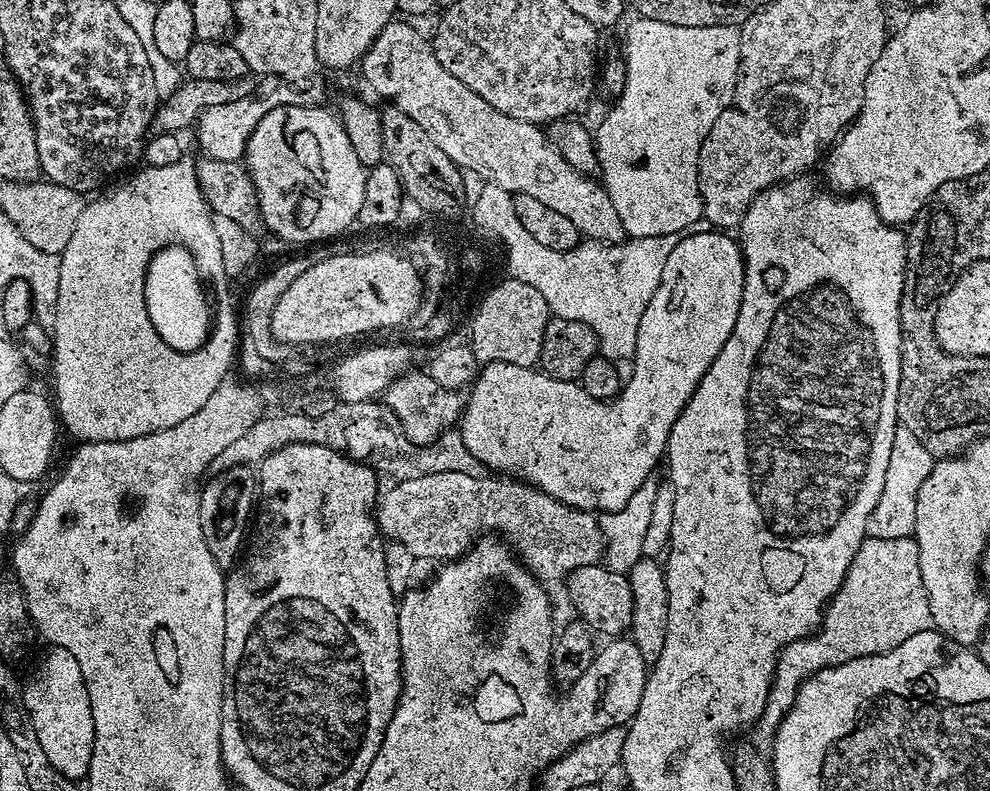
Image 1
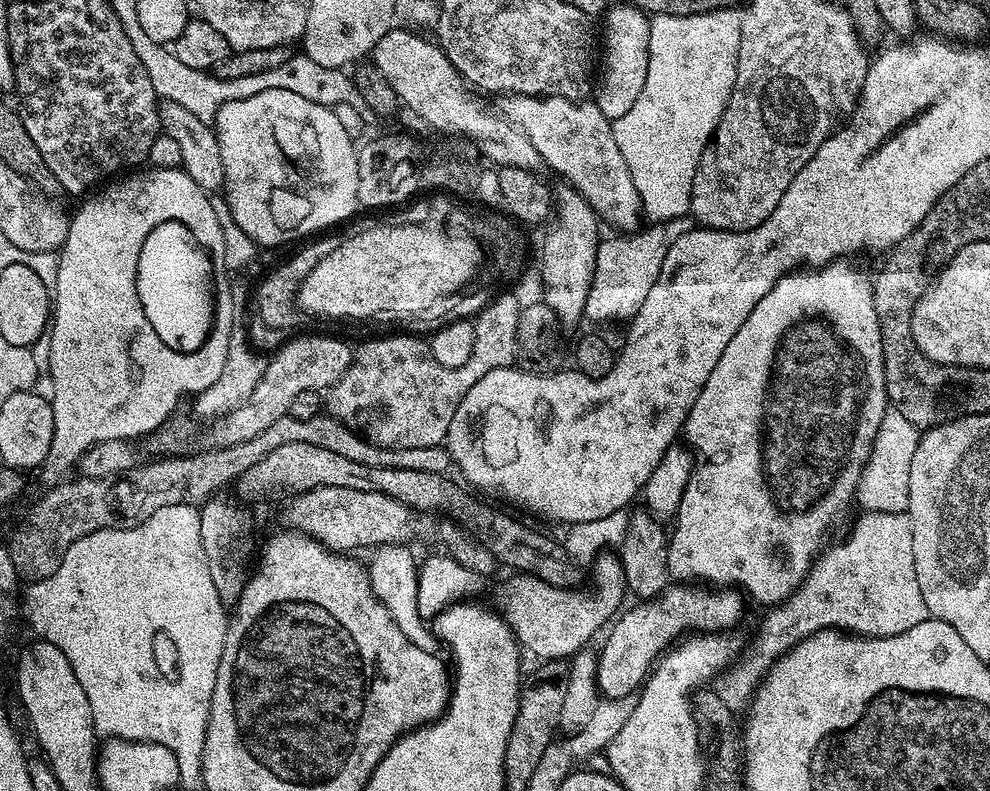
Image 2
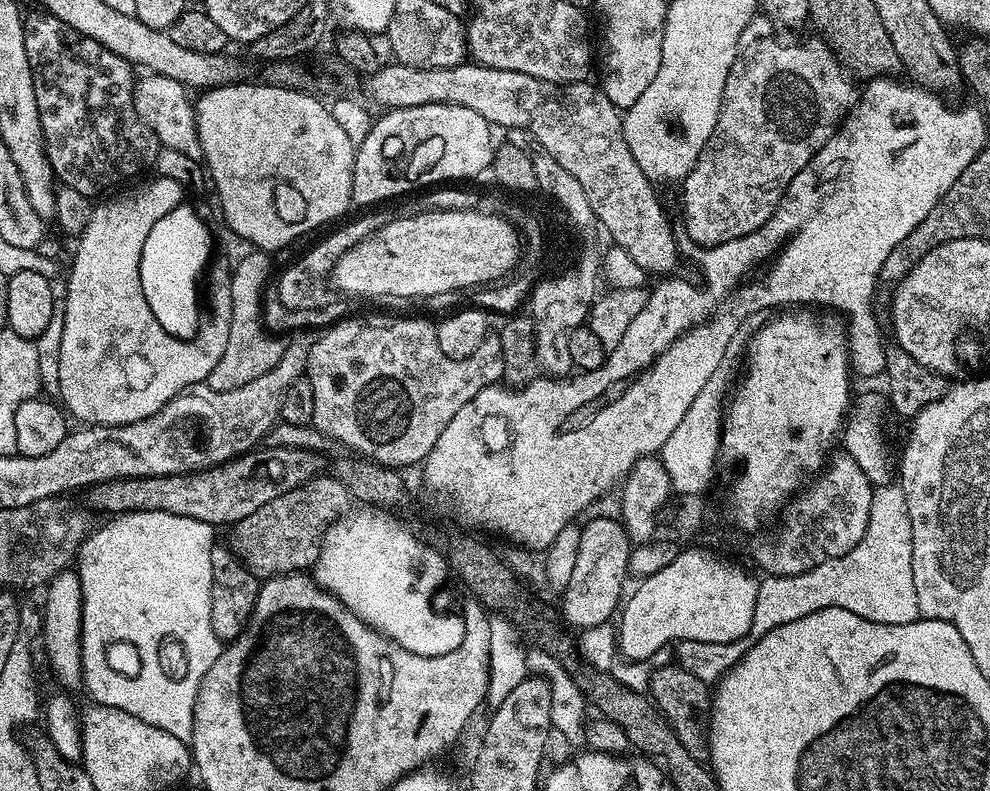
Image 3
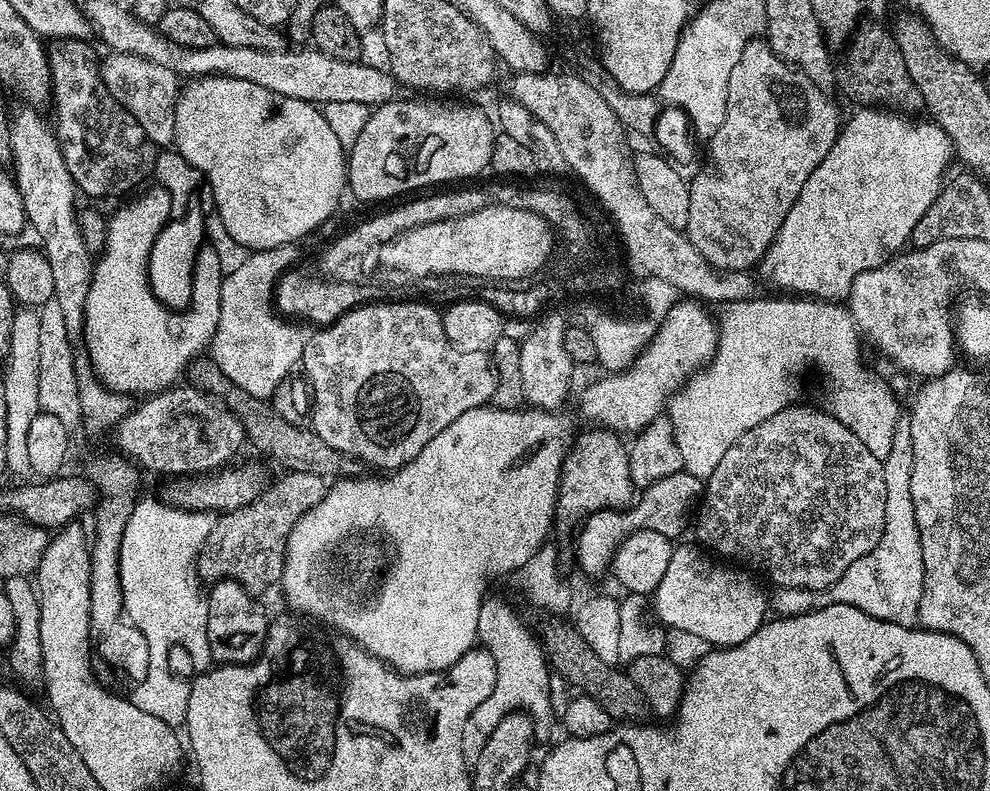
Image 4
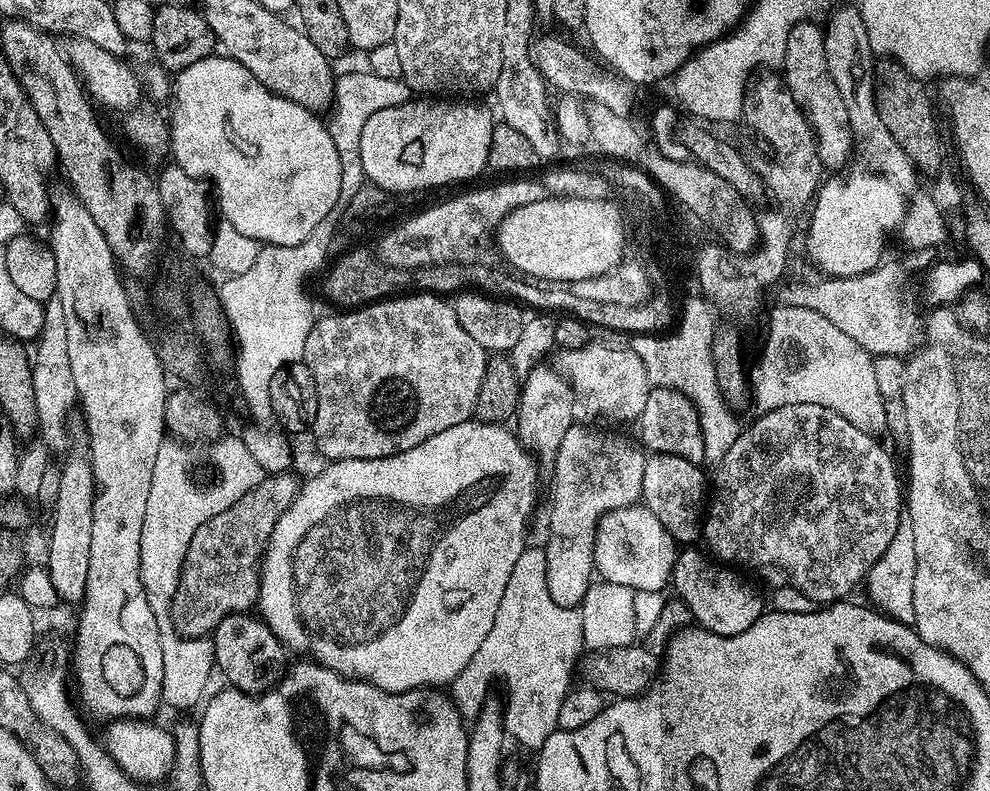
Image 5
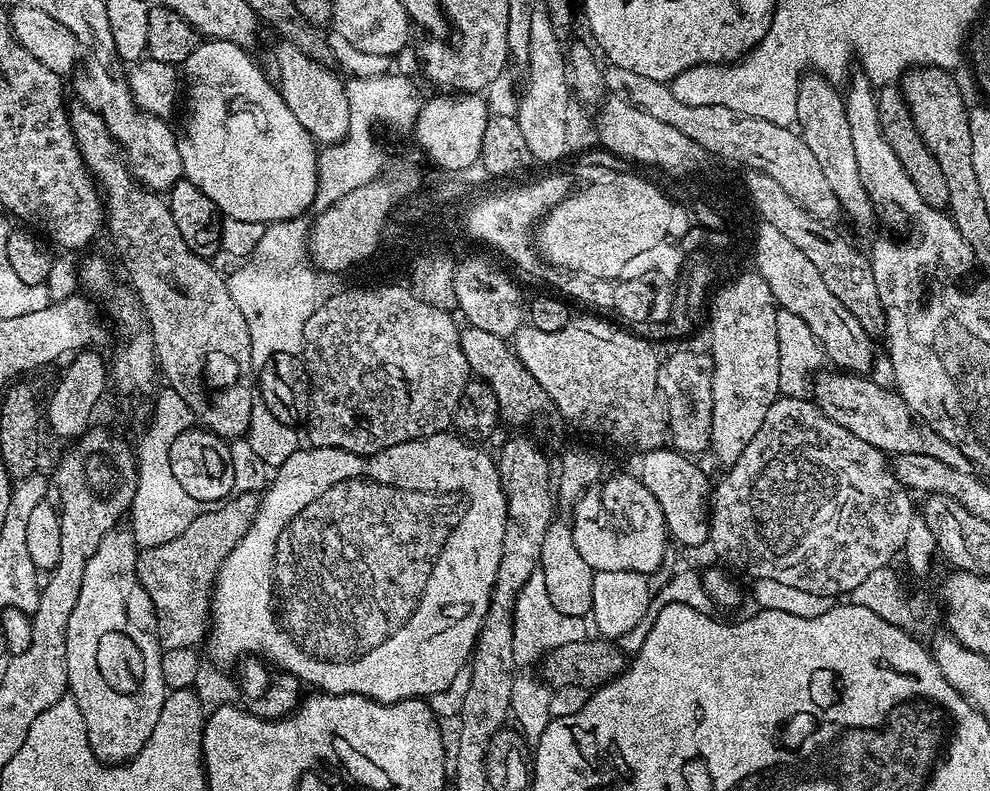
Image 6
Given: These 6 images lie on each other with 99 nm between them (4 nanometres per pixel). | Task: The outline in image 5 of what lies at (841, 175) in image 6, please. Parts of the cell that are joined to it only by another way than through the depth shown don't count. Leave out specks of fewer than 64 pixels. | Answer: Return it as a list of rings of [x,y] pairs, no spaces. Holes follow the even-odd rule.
[[[814,22],[795,24],[786,38],[784,63],[782,65],[782,79],[790,90],[794,102],[808,117],[812,133],[816,139],[816,149],[821,165],[828,170],[840,170],[848,160],[848,155],[854,152],[854,133],[850,130],[850,117],[846,114],[846,106],[838,95],[838,86],[834,86],[834,78],[830,78],[830,66],[826,66],[826,50],[824,49],[824,30]]]

